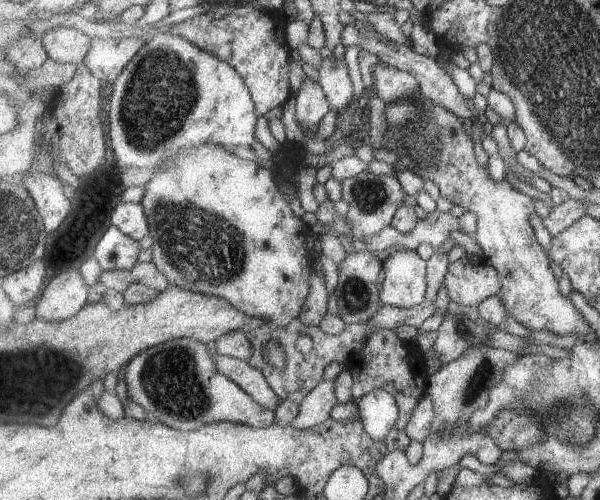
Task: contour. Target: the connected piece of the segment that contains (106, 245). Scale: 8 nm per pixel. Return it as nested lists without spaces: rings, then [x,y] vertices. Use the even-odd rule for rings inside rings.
[[[112,224],[101,236],[93,254],[103,270],[131,271],[138,262],[140,250],[140,242]]]

